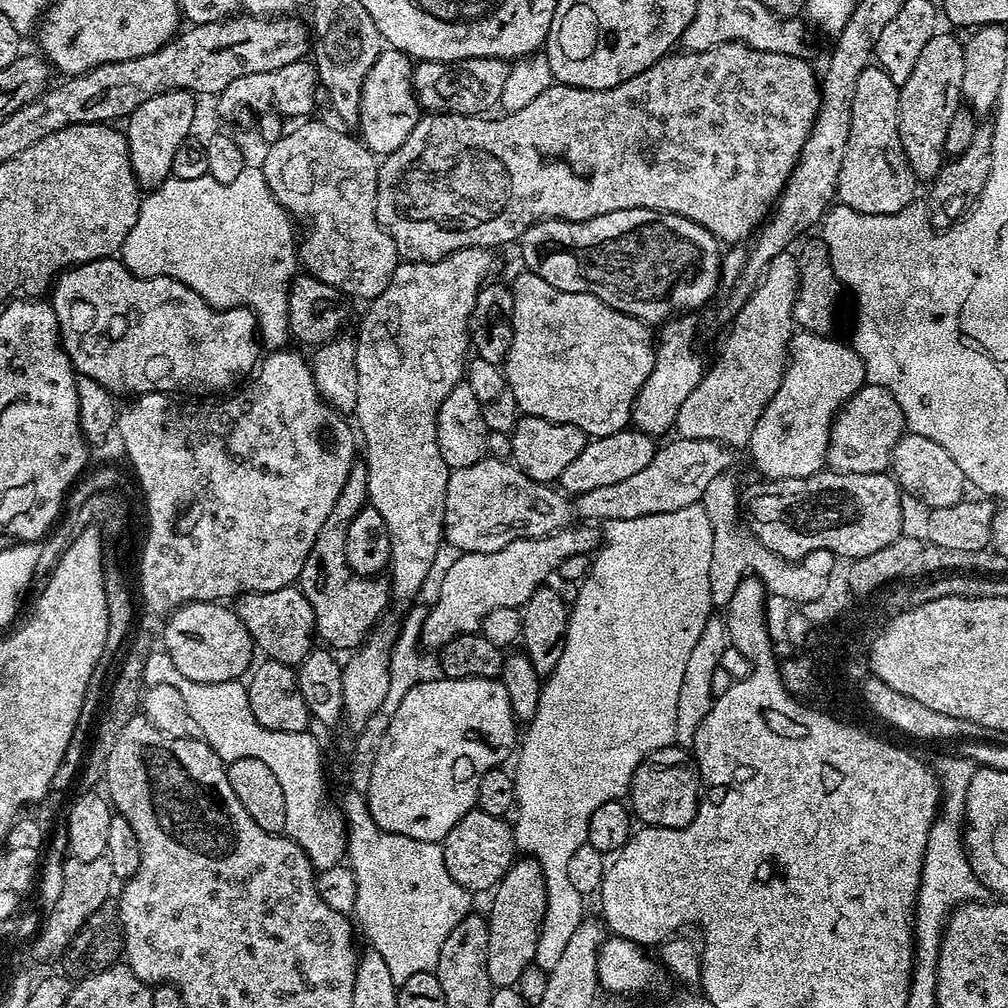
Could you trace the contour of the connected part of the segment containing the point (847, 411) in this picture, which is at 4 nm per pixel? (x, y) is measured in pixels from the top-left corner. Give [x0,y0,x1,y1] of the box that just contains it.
[827,384,906,474]

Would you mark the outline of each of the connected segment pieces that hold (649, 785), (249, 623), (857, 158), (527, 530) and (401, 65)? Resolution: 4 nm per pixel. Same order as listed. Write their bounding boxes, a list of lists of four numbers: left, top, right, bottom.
[[630,746,702,829],[234,586,317,666],[836,66,918,214],[444,458,573,553],[358,46,418,158]]

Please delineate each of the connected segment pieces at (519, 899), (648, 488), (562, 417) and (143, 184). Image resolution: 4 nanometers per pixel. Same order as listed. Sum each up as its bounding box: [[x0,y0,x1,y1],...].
[[486,858,546,988],[575,439,733,522],[502,271,654,438],[126,92,196,190]]

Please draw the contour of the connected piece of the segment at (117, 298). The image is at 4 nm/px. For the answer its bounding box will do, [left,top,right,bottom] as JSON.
[50,258,262,398]

